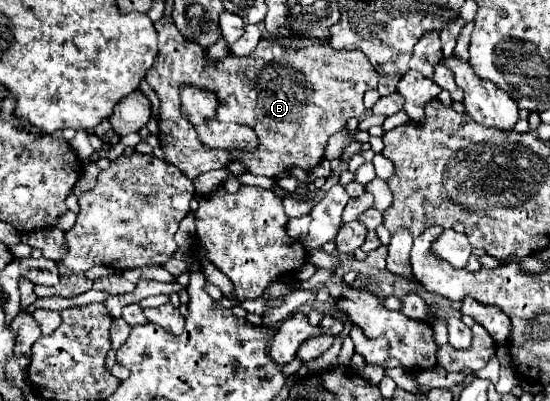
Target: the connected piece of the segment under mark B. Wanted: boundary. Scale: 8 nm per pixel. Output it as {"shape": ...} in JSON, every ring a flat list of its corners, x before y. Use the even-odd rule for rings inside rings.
{"shape":[[163,17,155,23,155,29,159,33,159,53,145,79,161,99,159,141,165,151,165,161,179,167,189,179,213,169,223,169,233,161,243,161,253,175,273,179,293,167,311,171,323,161,327,139,341,131,343,125,347,125,347,119,359,119,365,113,363,93,377,87,377,73,365,53,335,51,329,43,293,49,293,67,279,63,279,57,285,55,277,55,279,43,283,43,277,39,263,39,257,57,227,55,213,65,205,65,205,49,187,41,179,29,175,29,171,19],[263,43,269,47,265,49],[183,85,211,89,219,99,215,119,251,127,259,137,259,149,255,149,255,153,225,153,225,149,207,149,199,141,191,121,187,121,179,109,179,89,183,89]]}

